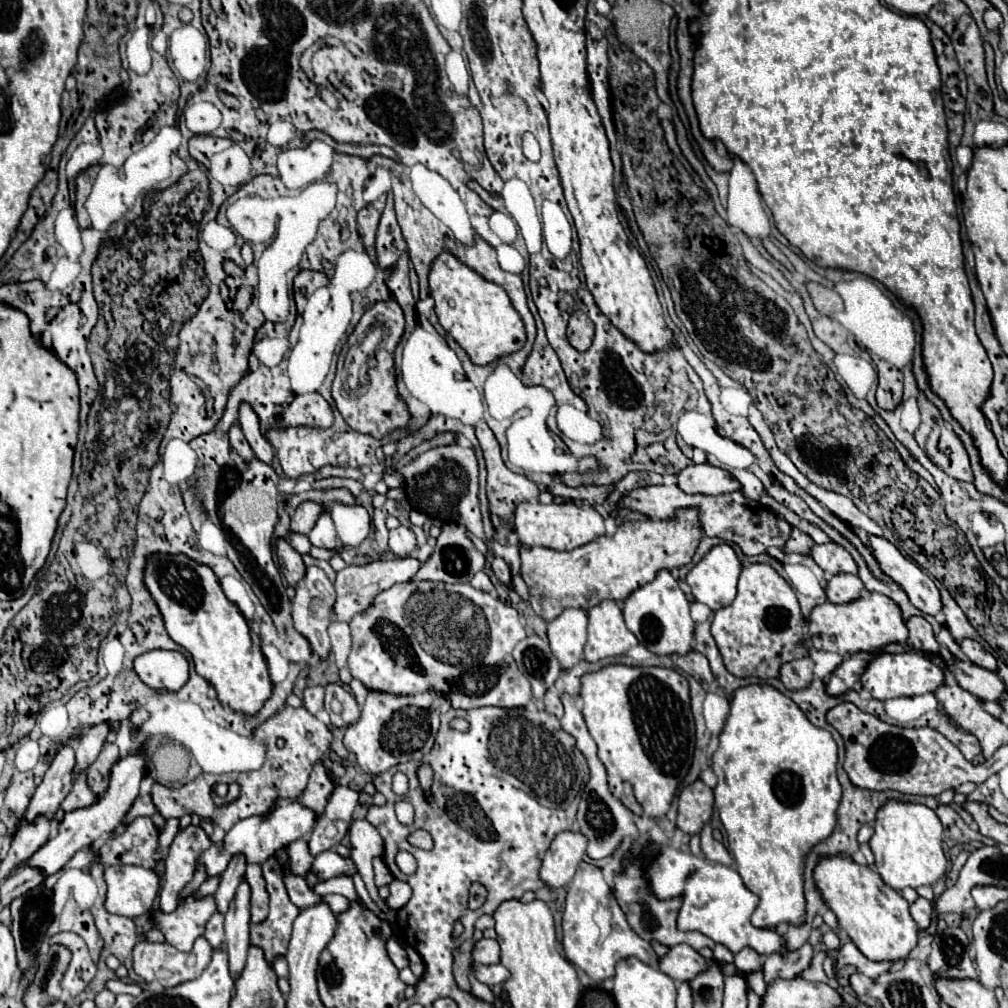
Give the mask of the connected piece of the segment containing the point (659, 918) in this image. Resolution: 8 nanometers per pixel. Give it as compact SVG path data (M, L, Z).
M622 859L620 871L614 877L614 897L620 905L620 909L624 911L630 927L636 931L638 937L642 937L644 941L658 941L666 947L674 947L680 943L686 943L694 949L702 949L702 947L714 947L716 943L712 939L708 939L706 935L702 935L700 931L678 931L676 927L676 911L680 907L680 903L676 903L676 899L672 899L672 903L660 903L658 899L652 899L652 895L648 895L648 887L644 887L644 879L640 879L640 867L636 867L636 863L632 863L632 859Z

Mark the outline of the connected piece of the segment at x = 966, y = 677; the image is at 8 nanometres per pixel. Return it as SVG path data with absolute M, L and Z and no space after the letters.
M952 659L950 663L946 663L946 667L958 679L960 687L970 691L980 701L1000 701L1002 695L1006 693L1002 679L988 669L982 669L972 663L964 663L960 659Z

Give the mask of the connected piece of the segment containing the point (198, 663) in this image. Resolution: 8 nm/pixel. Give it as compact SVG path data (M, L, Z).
M150 555L144 581L156 605L160 607L168 635L192 655L196 673L216 689L220 703L238 713L256 715L272 695L272 681L260 651L260 639L252 623L240 613L240 609L232 601L226 599L214 571L206 565L194 563L186 555Z

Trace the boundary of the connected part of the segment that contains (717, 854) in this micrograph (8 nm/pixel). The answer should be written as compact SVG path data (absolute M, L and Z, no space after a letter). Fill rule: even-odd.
M706 825L700 833L700 841L702 841L702 853L708 861L714 861L714 863L722 863L722 865L732 865L734 859L730 857L730 853L726 851L726 847L722 843L718 843L714 837L712 837L712 827Z

